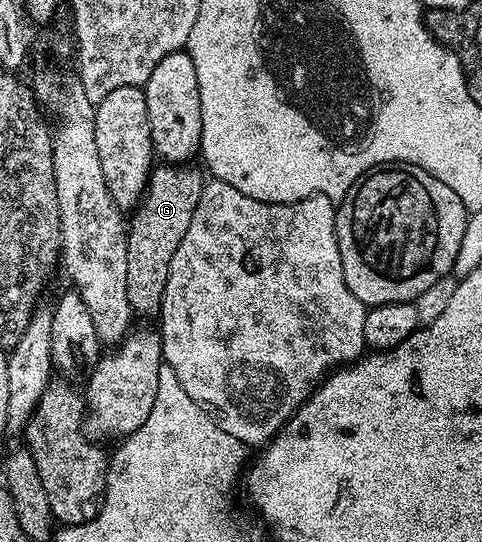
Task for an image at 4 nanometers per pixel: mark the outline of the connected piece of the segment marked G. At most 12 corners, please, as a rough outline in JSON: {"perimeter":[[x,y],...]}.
{"perimeter":[[161,163],[127,221],[127,303],[161,311],[206,178]]}

